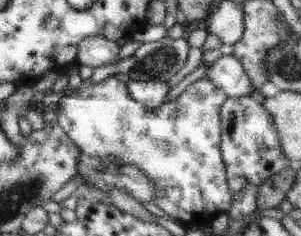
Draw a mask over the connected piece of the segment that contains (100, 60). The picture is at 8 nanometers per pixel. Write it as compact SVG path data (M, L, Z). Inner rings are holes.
M91 36L78 44L76 62L93 69L113 65L118 61L120 49L116 40L103 41L98 37Z

